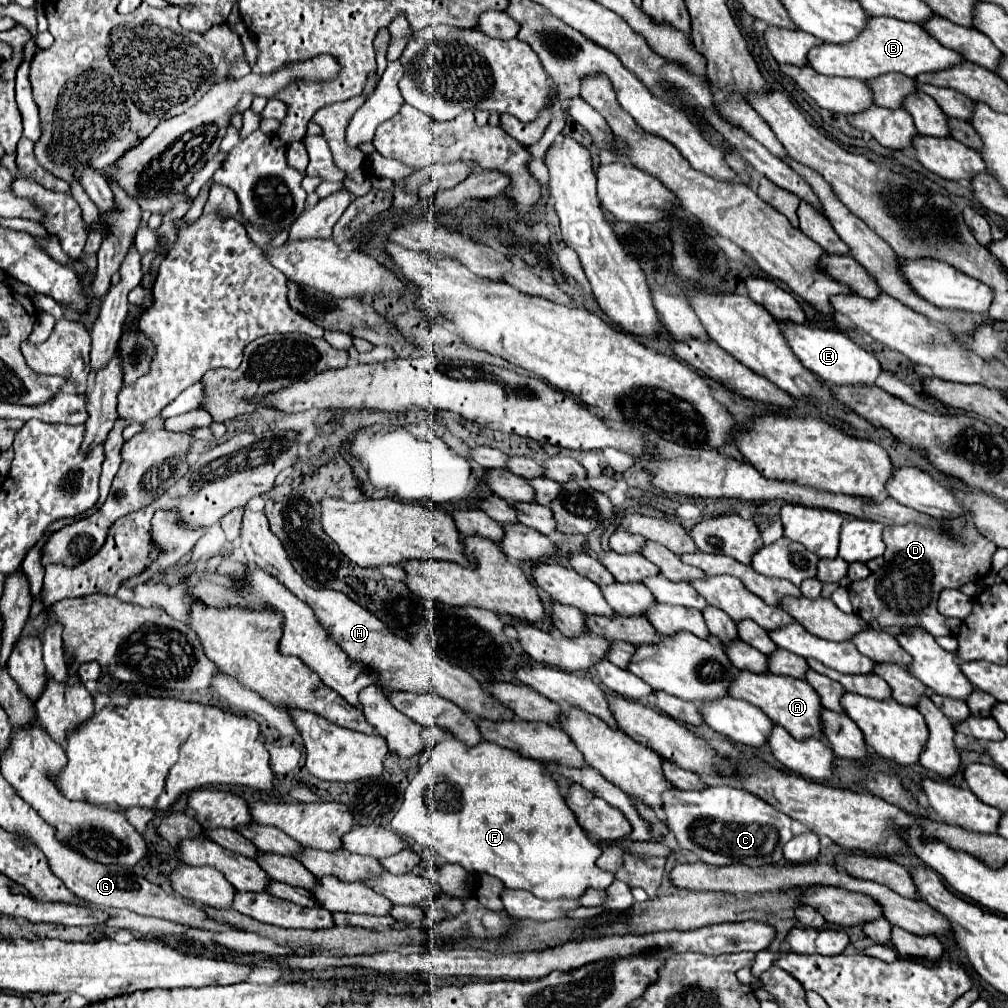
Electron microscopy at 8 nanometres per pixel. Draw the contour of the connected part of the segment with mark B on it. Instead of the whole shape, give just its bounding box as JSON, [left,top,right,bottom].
[808,17,962,81]

